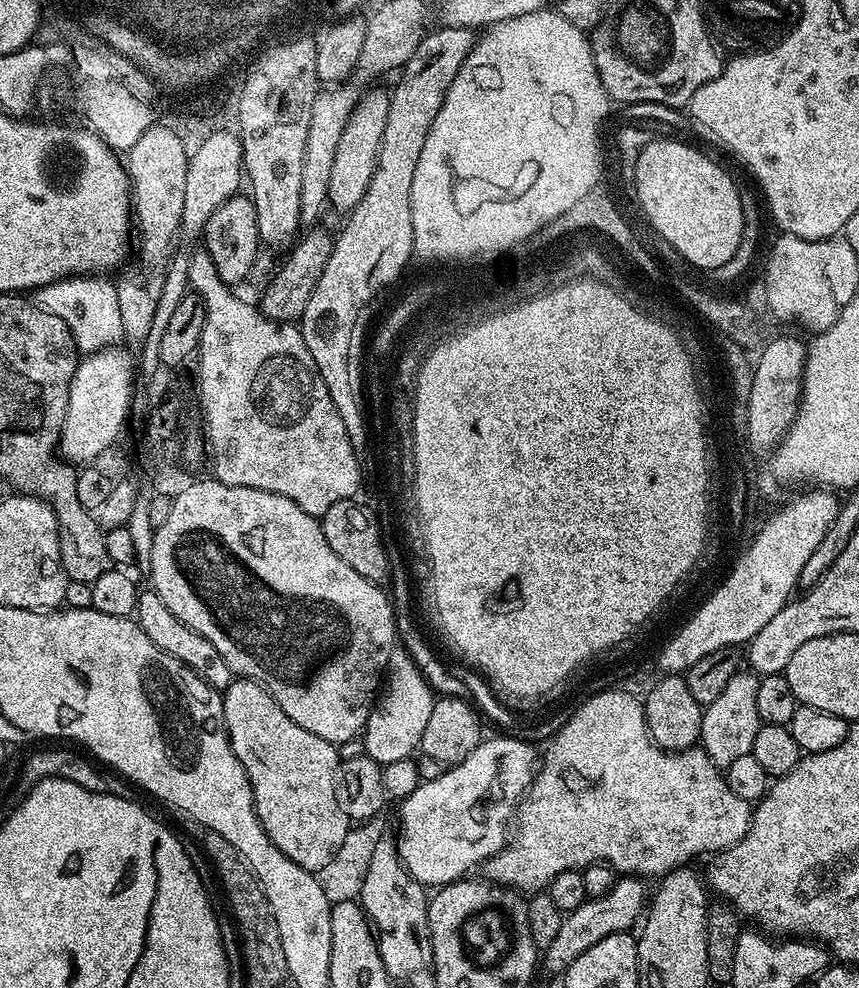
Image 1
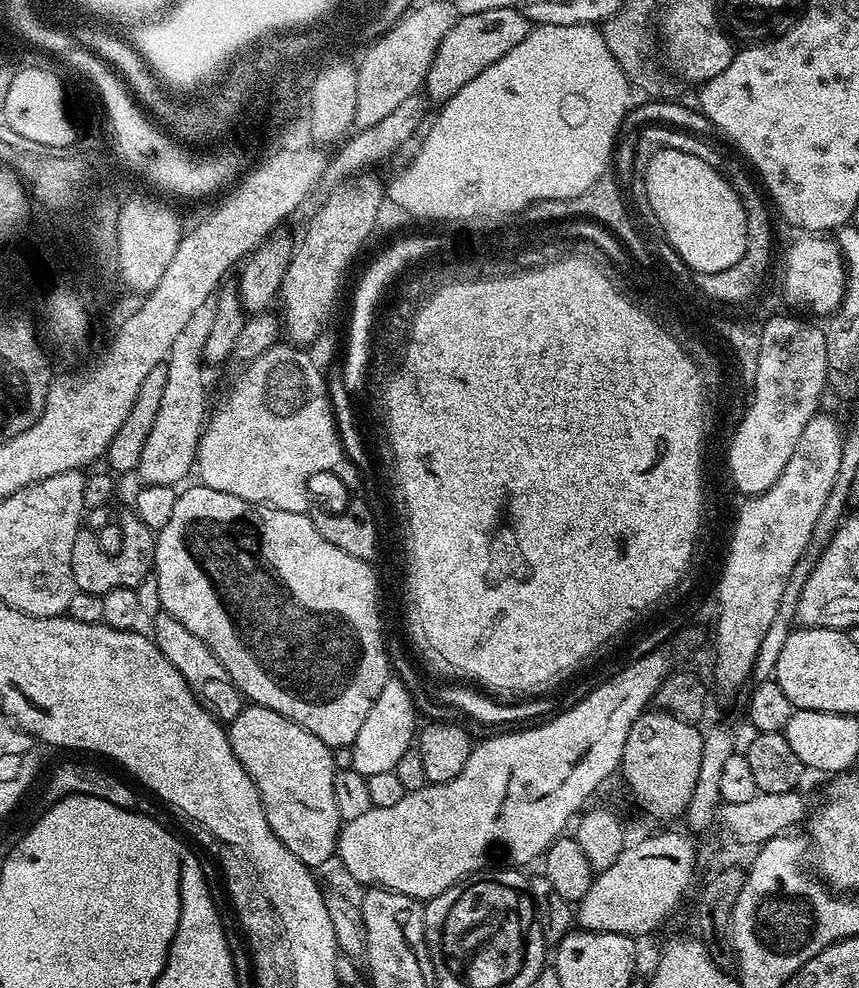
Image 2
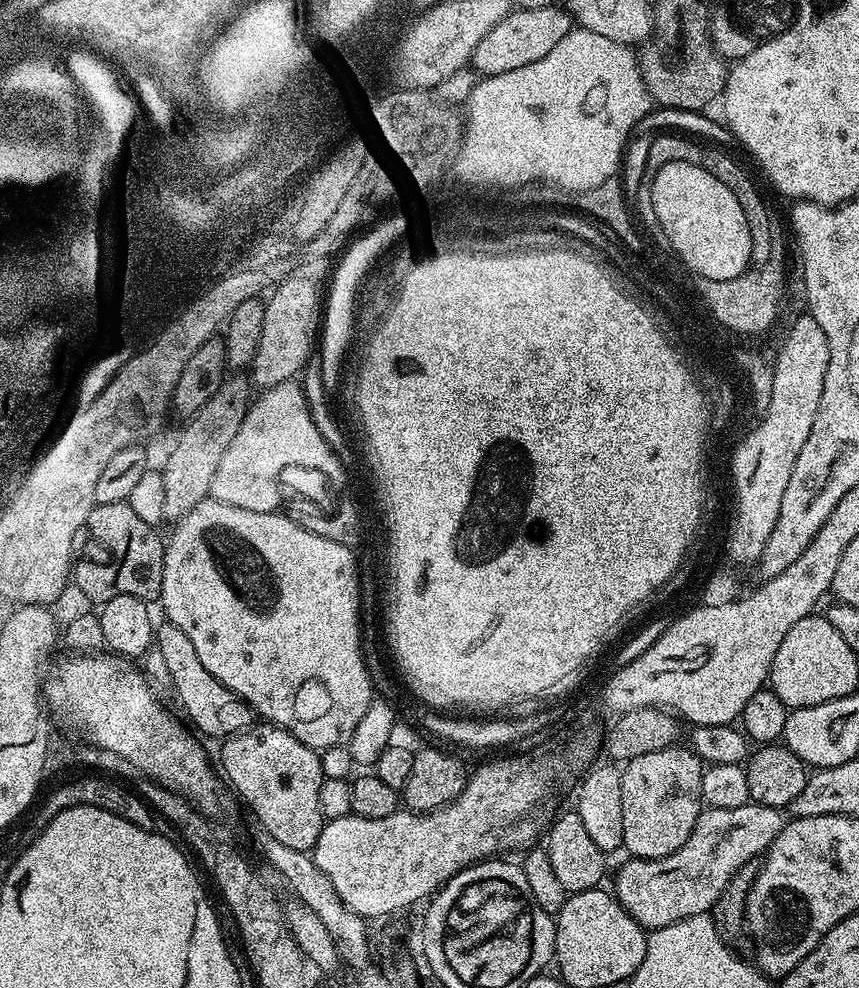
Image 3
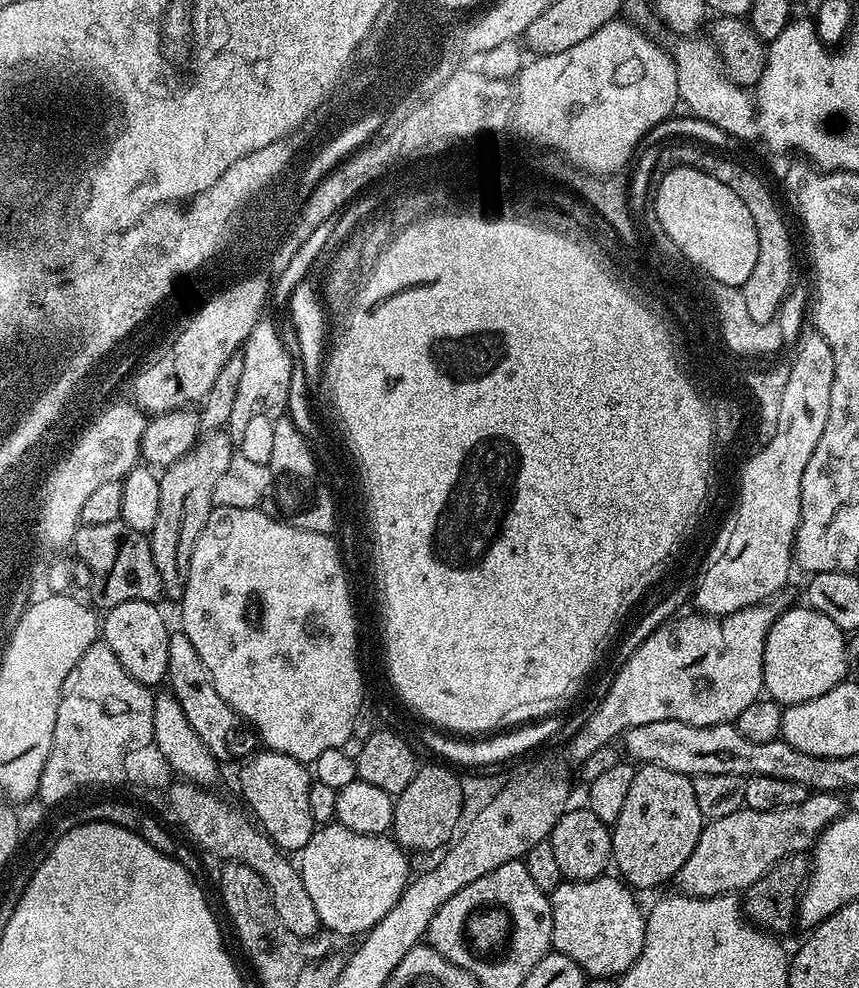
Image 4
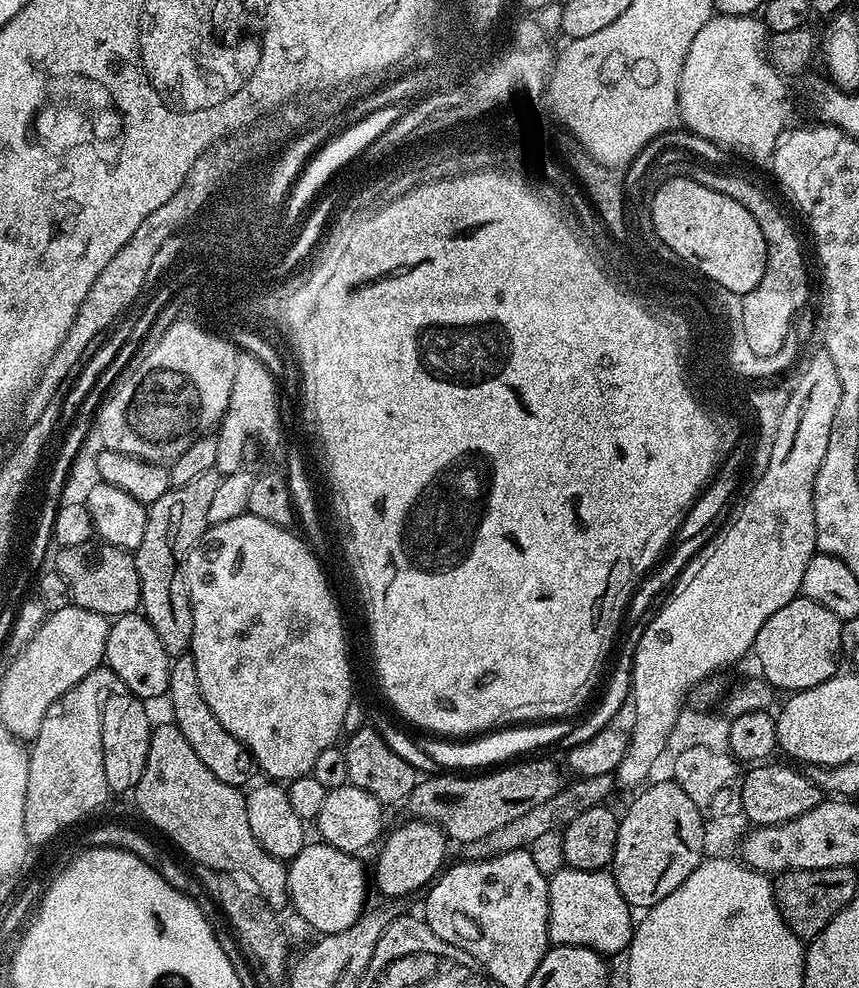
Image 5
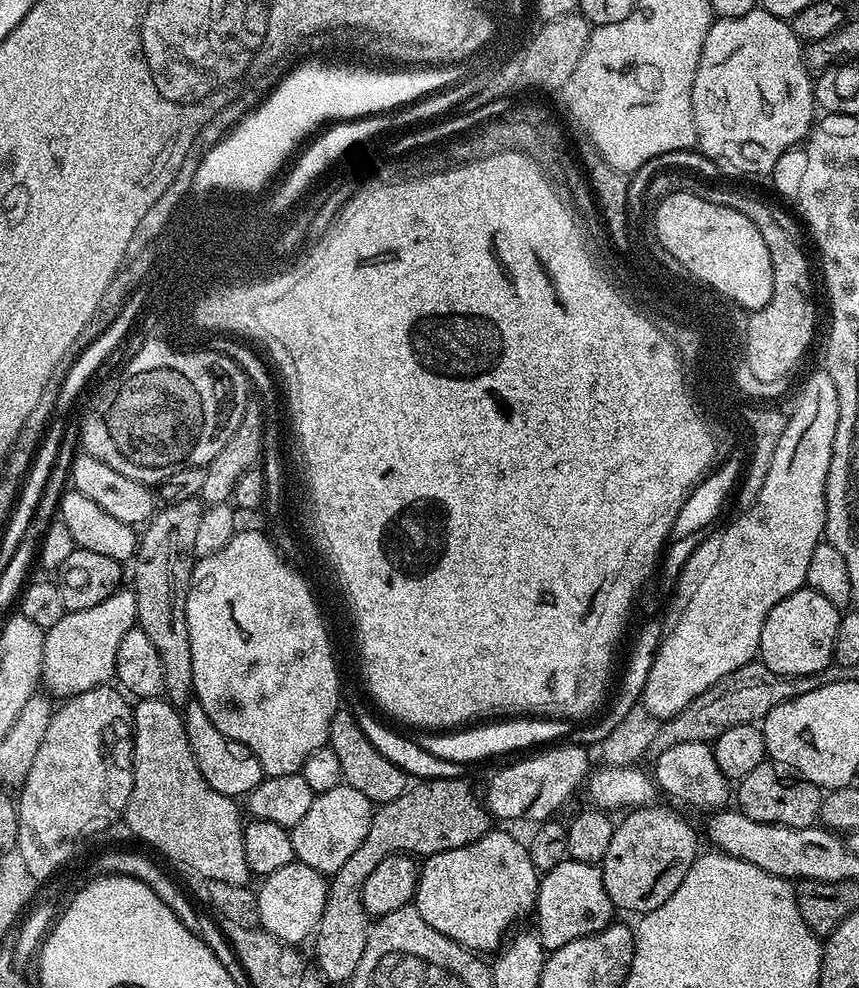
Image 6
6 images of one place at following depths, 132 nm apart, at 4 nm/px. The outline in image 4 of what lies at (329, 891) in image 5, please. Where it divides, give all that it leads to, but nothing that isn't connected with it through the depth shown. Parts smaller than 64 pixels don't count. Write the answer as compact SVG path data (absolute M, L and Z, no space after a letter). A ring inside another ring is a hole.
M333 822L312 833L310 842L298 853L298 867L321 925L353 938L369 932L390 914L410 879L408 859L409 853L391 835L354 834L354 830Z

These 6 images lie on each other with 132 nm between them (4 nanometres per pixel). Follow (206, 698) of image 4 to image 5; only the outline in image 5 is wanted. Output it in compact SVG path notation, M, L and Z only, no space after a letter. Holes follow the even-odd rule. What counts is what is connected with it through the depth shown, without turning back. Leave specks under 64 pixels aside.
M191 655L178 656L171 661L166 700L172 703L171 719L178 730L182 730L182 738L190 742L194 754L202 758L210 774L214 774L214 778L222 778L222 782L227 784L244 786L254 773L252 754L242 742L238 742L238 738L234 738L234 734L230 734L230 730L226 730L226 726L222 726L222 722L218 722L218 718L214 718L210 706L206 706L206 698L202 698L202 686L198 686L198 670L194 670Z

